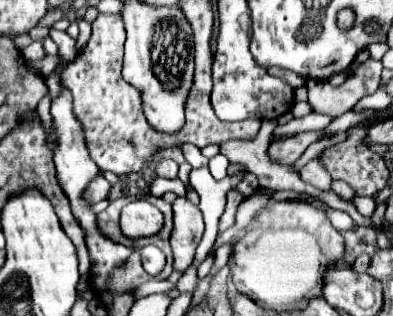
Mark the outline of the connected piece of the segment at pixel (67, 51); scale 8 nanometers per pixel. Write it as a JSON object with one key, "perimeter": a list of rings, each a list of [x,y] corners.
{"perimeter":[[[49,29],[49,37],[57,43],[59,55],[65,59],[63,65],[75,59],[75,39],[71,39],[65,31],[57,31],[57,29]]]}

